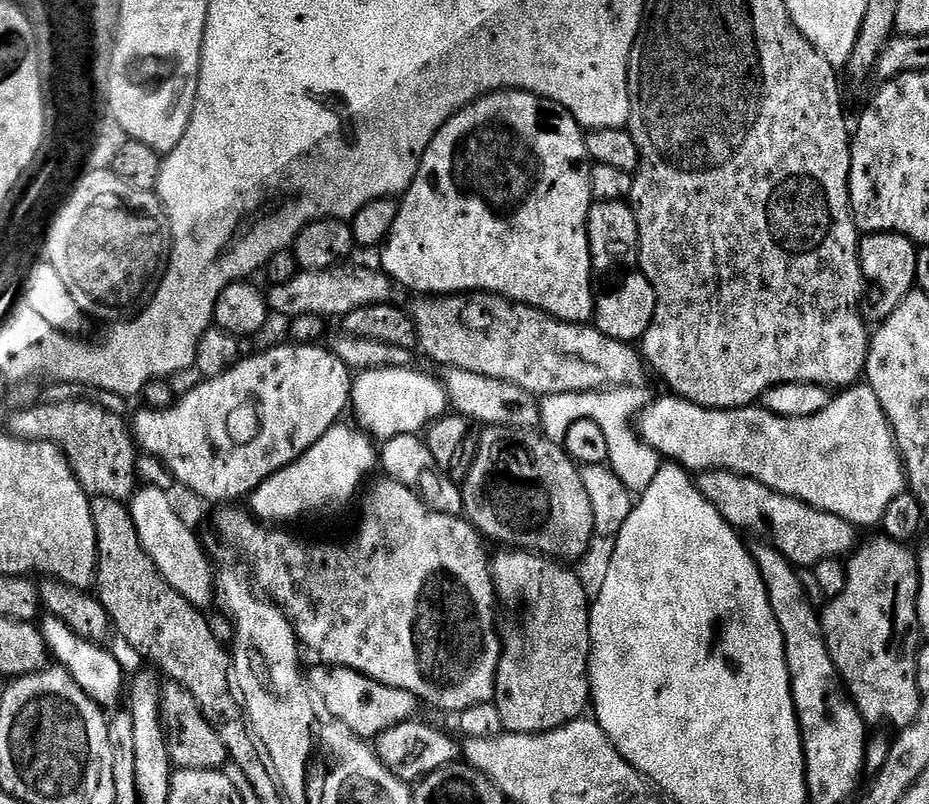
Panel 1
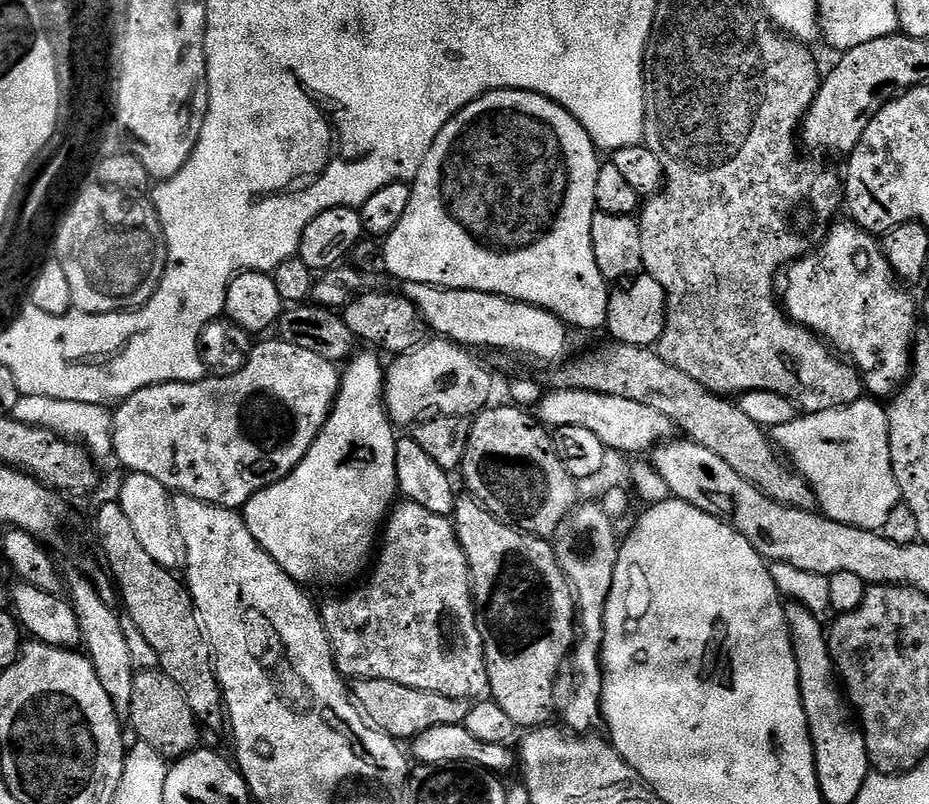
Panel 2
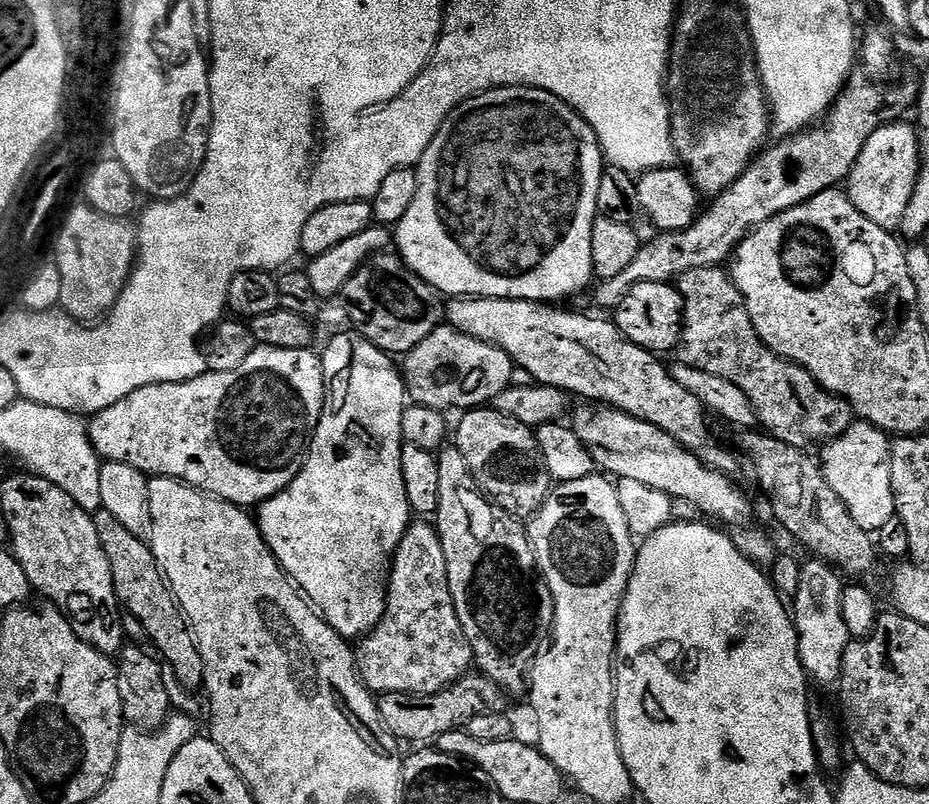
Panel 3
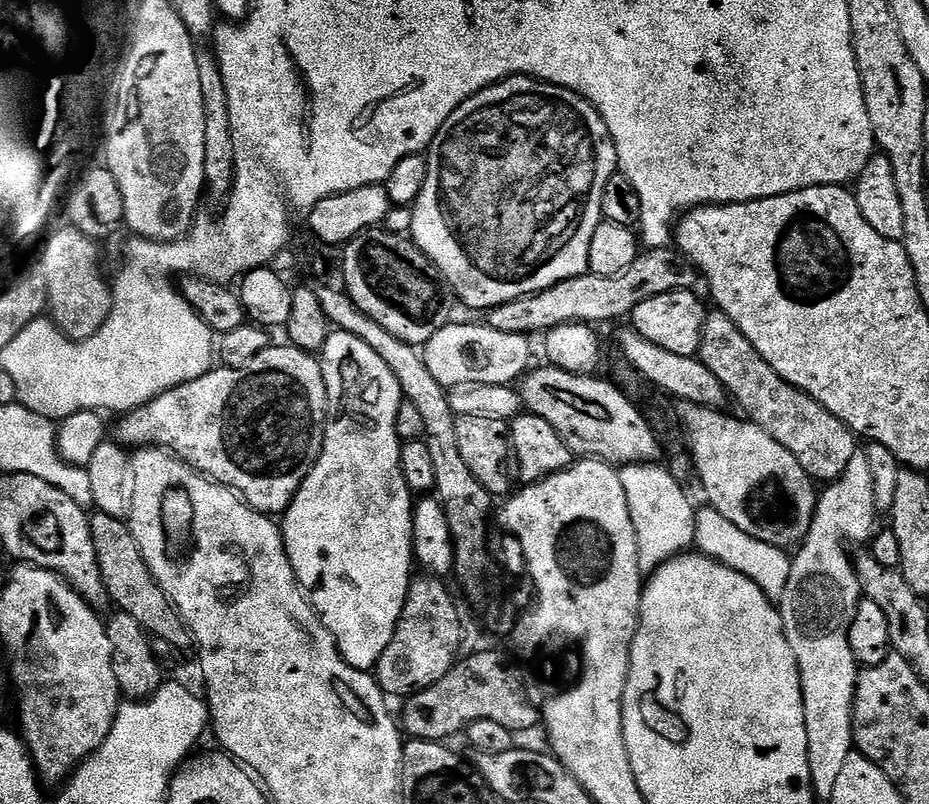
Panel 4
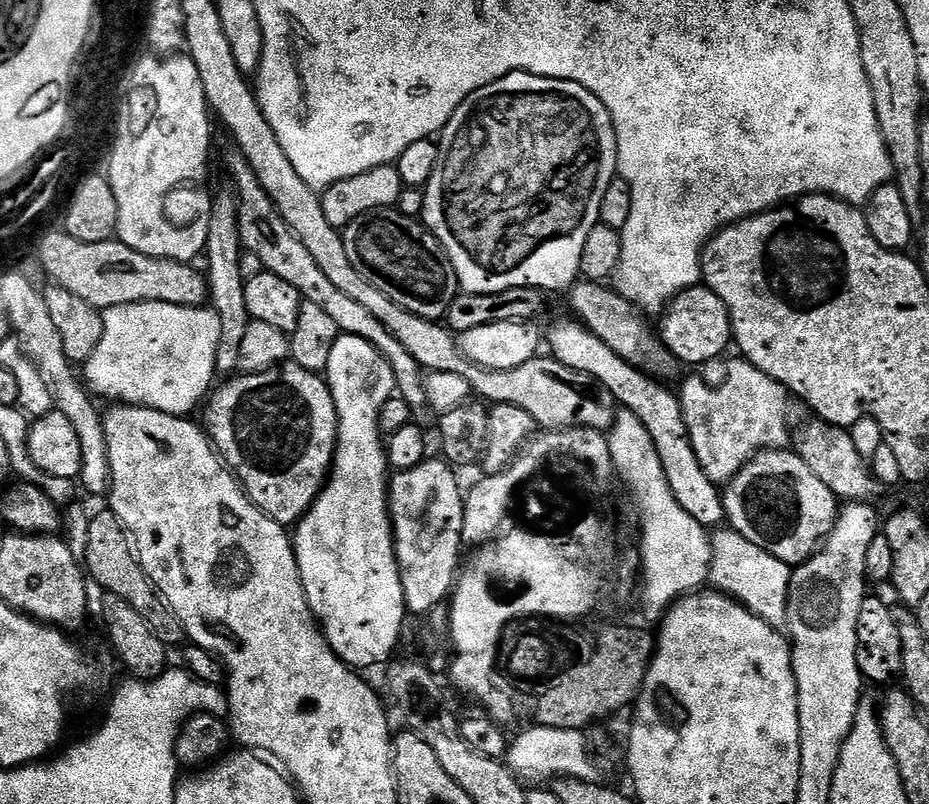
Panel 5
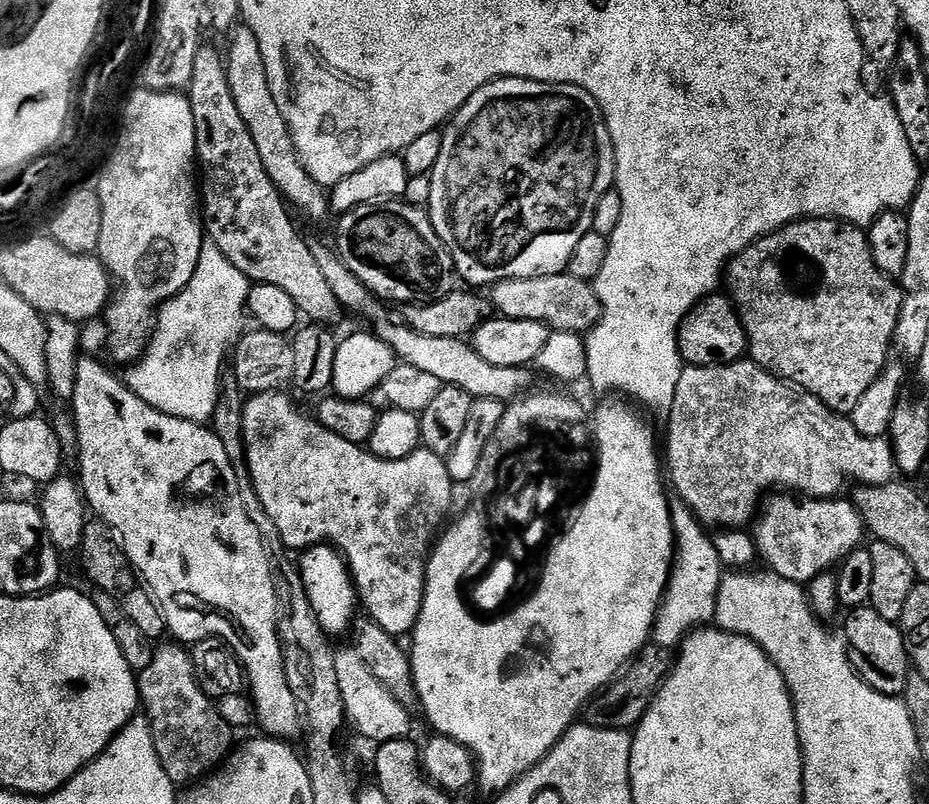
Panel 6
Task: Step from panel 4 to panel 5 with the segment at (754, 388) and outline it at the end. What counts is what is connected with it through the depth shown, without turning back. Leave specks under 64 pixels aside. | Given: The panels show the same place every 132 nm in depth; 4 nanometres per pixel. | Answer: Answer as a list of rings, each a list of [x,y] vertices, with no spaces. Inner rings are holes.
[[[812,418],[809,424],[804,424],[795,429],[794,451],[797,456],[810,466],[818,479],[841,501],[844,502],[872,502],[879,494],[882,484],[868,473],[866,458],[858,454],[858,446],[854,446],[854,438],[851,431],[846,428],[836,428],[832,424],[827,424],[825,420]]]

